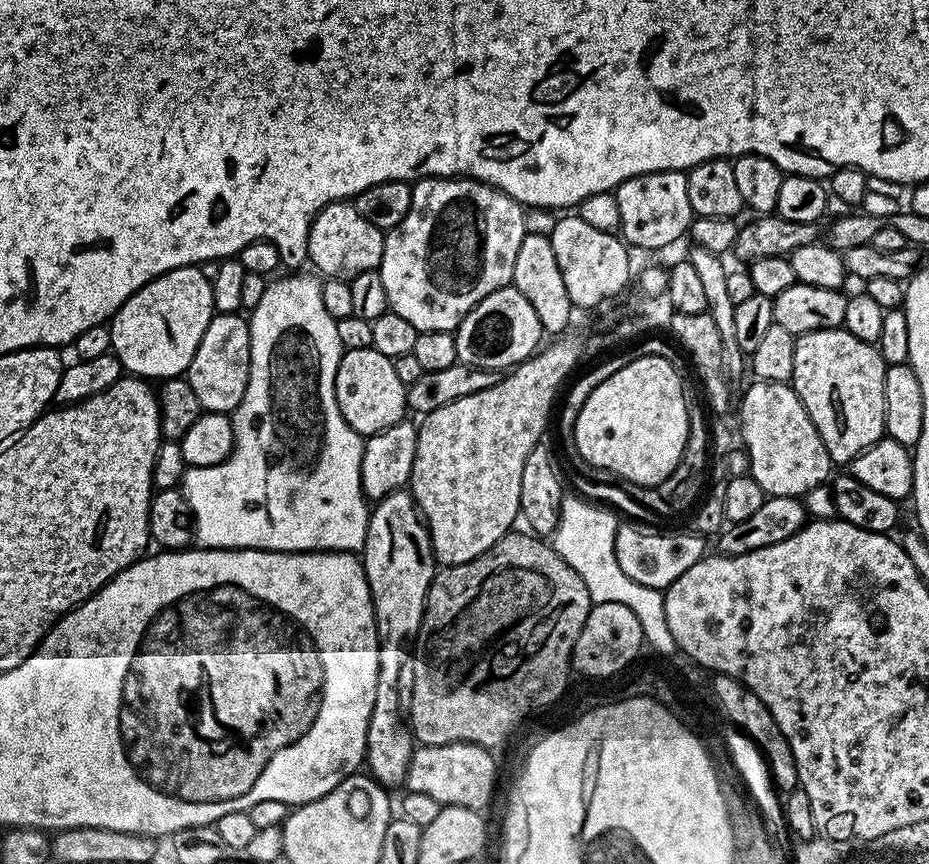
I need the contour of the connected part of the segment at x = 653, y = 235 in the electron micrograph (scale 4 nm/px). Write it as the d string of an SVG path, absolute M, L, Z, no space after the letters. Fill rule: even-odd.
M687 171L682 172L651 172L630 178L614 189L618 198L618 211L622 222L619 235L625 244L636 248L668 248L675 240L685 239L686 233L692 227L694 213L690 206L690 198L686 191L688 181Z

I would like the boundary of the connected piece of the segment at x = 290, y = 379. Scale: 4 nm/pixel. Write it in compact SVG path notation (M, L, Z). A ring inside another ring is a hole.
M315 275L312 276L284 276L281 280L273 279L262 294L262 302L258 302L258 306L251 309L250 323L248 326L248 329L250 330L250 378L248 379L248 385L246 386L246 394L242 394L242 402L238 402L235 412L231 413L230 416L232 429L234 430L234 446L232 447L232 453L230 453L221 464L206 466L205 468L188 468L187 471L185 471L182 481L184 497L190 502L190 510L196 519L196 534L194 540L199 547L266 548L270 552L351 552L356 554L363 549L364 543L366 542L366 526L368 525L370 504L364 495L364 487L362 486L362 478L360 477L360 471L362 470L362 454L364 453L364 440L351 426L349 426L346 422L346 418L342 418L342 410L338 410L338 398L336 397L336 371L340 365L340 358L342 355L342 349L338 342L338 326L336 325L336 320L333 316L326 311L326 305L322 303L322 290L320 289L321 281L317 279Z

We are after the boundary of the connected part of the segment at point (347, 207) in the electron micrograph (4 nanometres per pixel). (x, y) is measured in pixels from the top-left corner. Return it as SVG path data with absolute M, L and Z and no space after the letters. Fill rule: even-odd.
M337 202L327 204L326 207L316 213L312 219L310 226L310 234L308 235L308 260L317 268L315 271L321 277L331 278L333 280L352 281L358 274L363 272L375 272L382 262L382 250L384 249L385 233L381 229L370 226L370 222L366 222L366 218L362 218L362 214L358 214L355 203Z

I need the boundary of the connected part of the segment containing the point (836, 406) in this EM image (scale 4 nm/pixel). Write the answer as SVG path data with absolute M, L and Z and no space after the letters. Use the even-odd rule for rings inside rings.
M844 327L814 330L796 337L794 374L790 383L802 406L806 406L806 414L810 414L833 465L851 465L858 454L885 439L885 367L877 345L854 338Z

